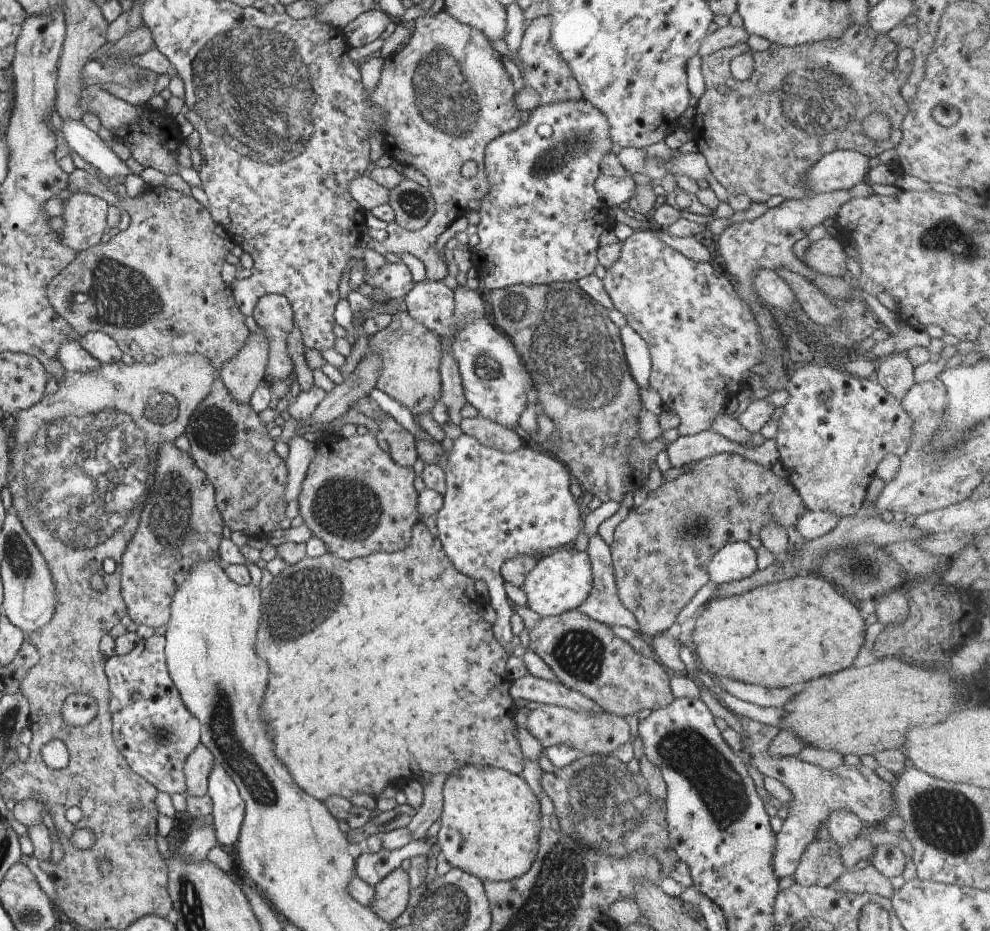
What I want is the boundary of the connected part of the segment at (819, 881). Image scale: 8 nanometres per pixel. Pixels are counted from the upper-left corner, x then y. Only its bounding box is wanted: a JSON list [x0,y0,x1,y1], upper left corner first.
[793,840,848,887]

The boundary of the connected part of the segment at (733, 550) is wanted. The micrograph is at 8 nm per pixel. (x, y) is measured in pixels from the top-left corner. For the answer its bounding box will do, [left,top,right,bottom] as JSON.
[708,541,757,584]

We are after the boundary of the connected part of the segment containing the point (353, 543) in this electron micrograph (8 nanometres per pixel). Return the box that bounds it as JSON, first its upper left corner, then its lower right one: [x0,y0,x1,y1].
[298,431,420,560]

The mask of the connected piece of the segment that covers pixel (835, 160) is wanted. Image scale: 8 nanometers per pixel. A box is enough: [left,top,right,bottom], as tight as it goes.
[804,150,870,195]

